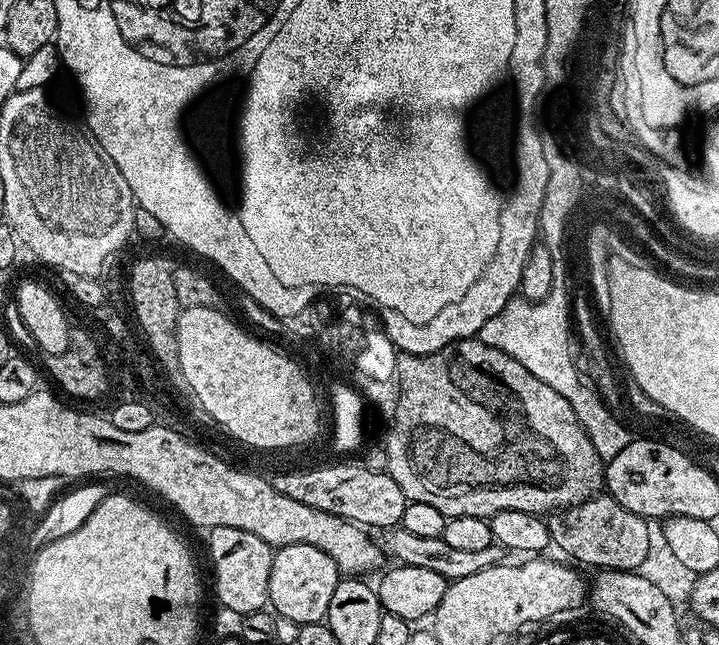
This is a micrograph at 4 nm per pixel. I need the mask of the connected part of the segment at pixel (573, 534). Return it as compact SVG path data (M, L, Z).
M597 494L572 508L559 509L551 513L547 521L552 544L573 556L577 565L589 564L592 570L639 569L652 548L652 540L648 537L649 521L626 510L607 494Z

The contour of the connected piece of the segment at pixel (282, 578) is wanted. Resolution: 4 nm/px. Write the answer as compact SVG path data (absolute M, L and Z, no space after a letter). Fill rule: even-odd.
M295 544L277 548L272 553L270 566L270 586L268 604L277 617L289 619L298 625L319 624L327 617L330 610L330 598L342 579L340 568L318 546Z

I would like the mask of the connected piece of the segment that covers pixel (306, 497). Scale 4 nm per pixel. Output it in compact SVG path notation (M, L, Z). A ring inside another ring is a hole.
M360 462L300 468L297 472L273 475L271 481L279 492L286 494L286 498L294 498L294 502L306 502L306 506L314 506L314 510L351 520L368 530L396 528L409 503L402 494L402 486L398 486L398 482L394 482L394 478L388 475L387 471L374 473L373 470L364 468Z

